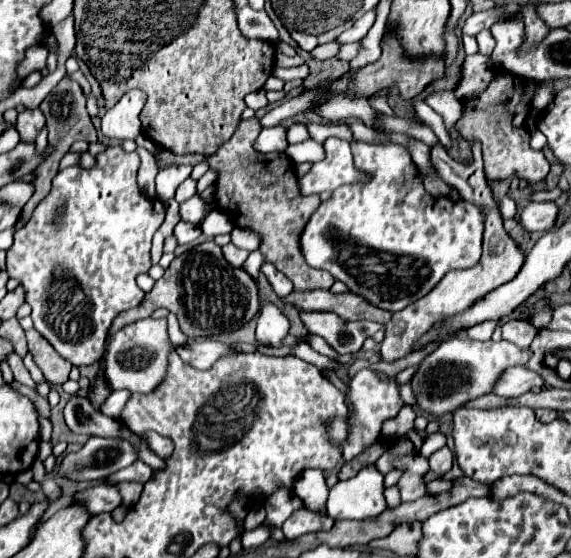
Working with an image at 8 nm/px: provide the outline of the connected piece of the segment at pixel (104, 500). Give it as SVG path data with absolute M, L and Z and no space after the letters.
M97 485L83 493L77 493L75 501L85 501L87 509L93 515L99 515L99 513L111 513L113 509L117 509L123 499L115 485Z

